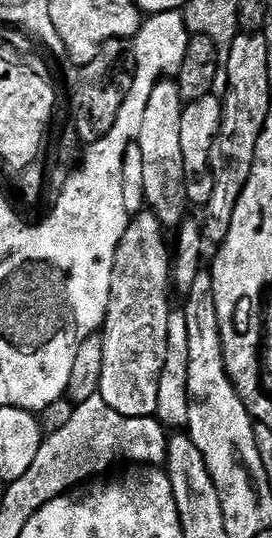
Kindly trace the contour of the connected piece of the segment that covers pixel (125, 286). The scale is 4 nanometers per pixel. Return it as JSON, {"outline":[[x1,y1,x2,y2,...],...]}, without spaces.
{"outline":[[154,211,138,213,124,231,124,239,120,239,120,247,116,247,116,263,112,275,112,295,106,312,106,323,100,330,100,336,104,343,104,371,100,375,98,393,104,399,104,403,108,403,110,407,129,417,153,417,157,414,160,375,164,371,164,359,168,355,168,327,170,326,170,314,172,312,172,306,170,306,170,249,166,246,166,237,162,232,164,232,164,226]]}

